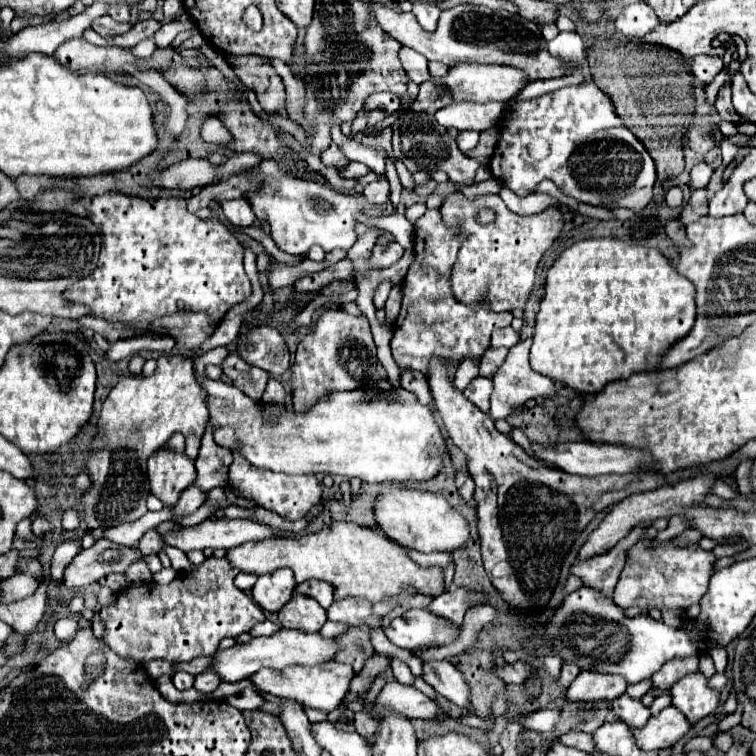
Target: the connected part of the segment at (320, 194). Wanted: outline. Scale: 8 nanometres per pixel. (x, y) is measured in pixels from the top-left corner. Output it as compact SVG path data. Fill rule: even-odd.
M262 160L258 166L246 170L246 174L262 180L262 188L258 192L250 192L250 196L244 198L250 202L256 218L268 222L270 236L282 252L306 254L314 244L322 246L326 252L336 248L348 250L356 242L354 228L358 222L354 220L354 214L360 210L358 196L336 192L334 188L322 186L318 182L292 178L292 174L282 170L276 160Z

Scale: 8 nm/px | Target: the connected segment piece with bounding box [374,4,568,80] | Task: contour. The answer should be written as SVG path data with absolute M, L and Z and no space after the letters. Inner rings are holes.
M374 4L374 18L378 20L378 26L386 30L386 34L394 36L402 46L414 48L416 52L424 54L428 60L438 60L444 64L452 64L452 62L506 64L506 66L522 68L530 76L530 80L548 80L548 78L568 76L566 64L550 56L546 48L546 40L542 38L540 26L518 14L510 14L508 10L490 10L486 6L460 4L456 8L442 12L436 32L426 32L418 24L412 12L400 14L382 4Z

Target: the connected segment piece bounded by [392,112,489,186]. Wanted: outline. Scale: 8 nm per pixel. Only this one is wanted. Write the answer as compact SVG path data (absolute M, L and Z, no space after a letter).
M404 112L394 124L392 124L392 152L398 160L402 160L406 164L406 168L410 172L418 172L424 170L428 174L436 172L436 170L444 170L448 174L448 178L452 182L460 182L470 186L474 182L474 174L478 170L478 166L486 166L489 162L487 159L483 164L478 164L476 160L466 158L454 138L446 132L444 126L440 126L436 122L436 118L432 114L416 114L416 112Z

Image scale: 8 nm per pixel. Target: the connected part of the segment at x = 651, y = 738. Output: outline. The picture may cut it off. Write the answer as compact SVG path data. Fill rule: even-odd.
M668 706L662 712L652 714L646 726L630 728L630 732L642 750L662 750L684 738L690 728L692 724L682 716L682 712Z

